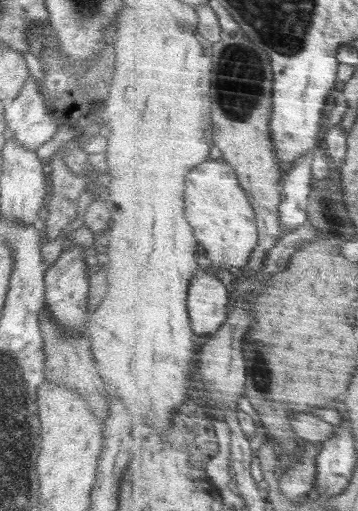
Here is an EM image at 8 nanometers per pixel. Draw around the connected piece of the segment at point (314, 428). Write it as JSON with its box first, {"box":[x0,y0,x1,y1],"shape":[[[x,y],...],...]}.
{"box":[290,415,338,447],"shape":[[[290,415],[290,424],[297,437],[302,437],[322,447],[322,443],[331,440],[337,432],[338,425],[332,425],[316,415]]]}

